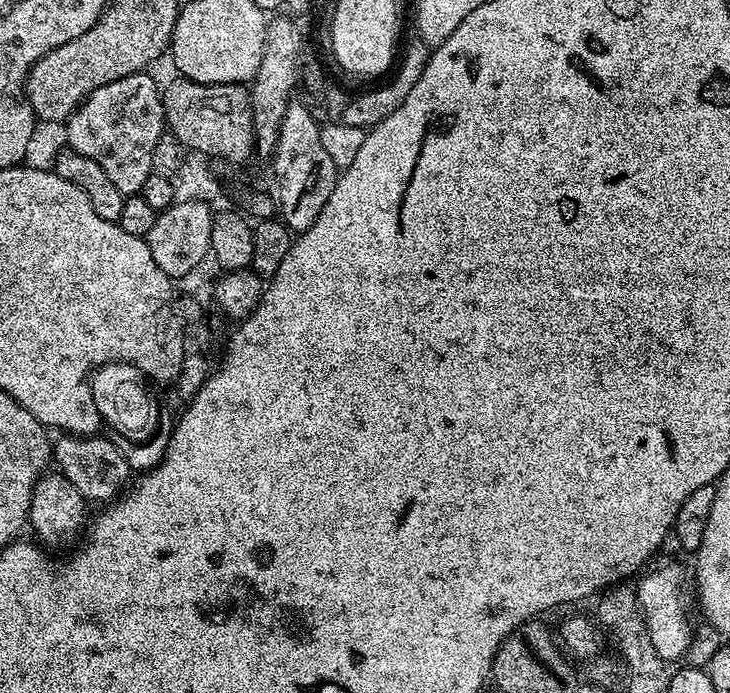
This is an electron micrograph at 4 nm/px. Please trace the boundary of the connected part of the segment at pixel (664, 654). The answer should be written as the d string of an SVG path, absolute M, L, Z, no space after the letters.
M660 564L657 568L651 568L639 577L640 585L635 585L636 601L640 615L646 622L650 642L654 642L654 650L662 659L675 662L694 643L692 624L688 621L688 611L694 608L694 588L690 583L689 573L687 576L680 564Z

